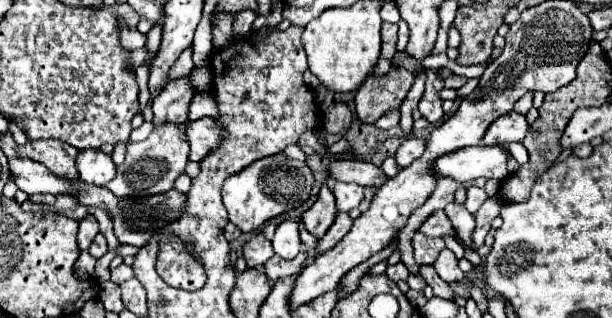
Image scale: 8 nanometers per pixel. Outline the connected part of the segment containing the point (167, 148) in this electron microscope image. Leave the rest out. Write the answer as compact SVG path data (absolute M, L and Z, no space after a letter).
M185 122L185 124L155 124L153 132L149 134L147 140L127 144L127 158L121 166L117 166L117 176L105 188L109 188L117 198L153 196L153 194L161 194L161 192L171 190L175 180L185 172L185 166L189 162L189 142L185 142L185 128L187 126L189 126L189 122Z

